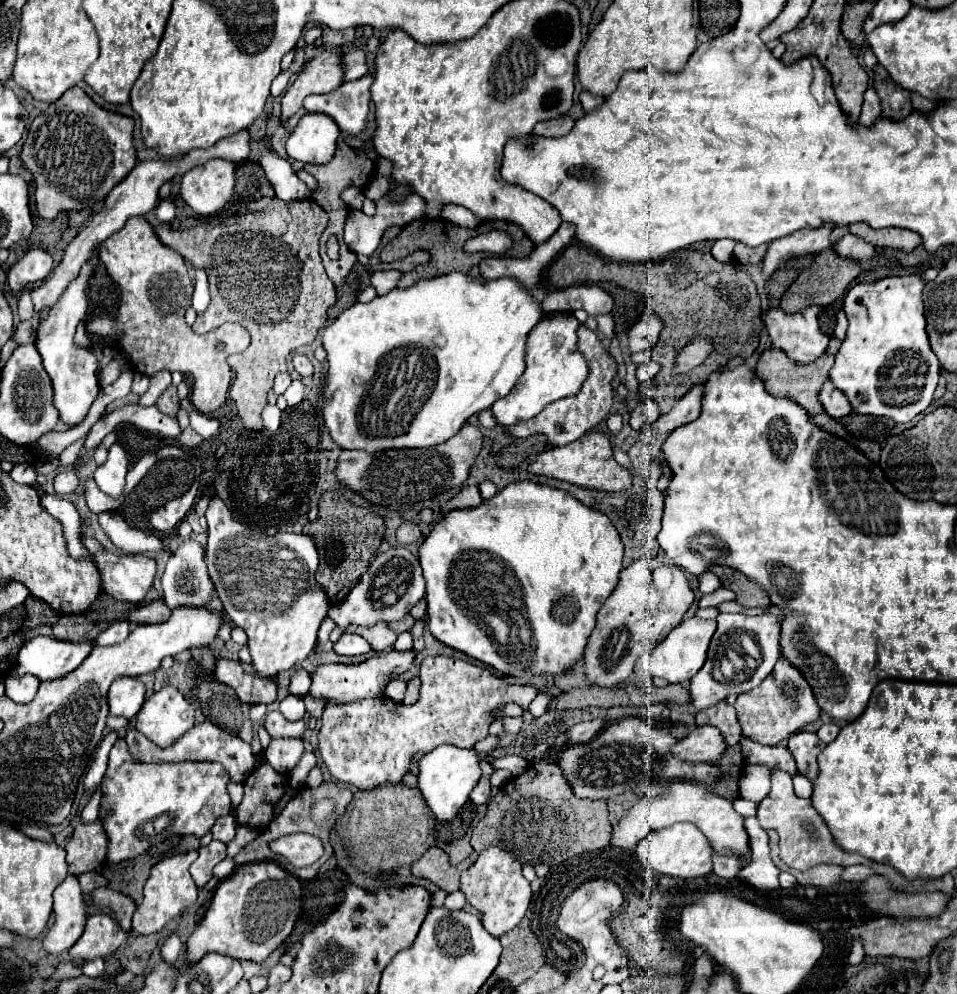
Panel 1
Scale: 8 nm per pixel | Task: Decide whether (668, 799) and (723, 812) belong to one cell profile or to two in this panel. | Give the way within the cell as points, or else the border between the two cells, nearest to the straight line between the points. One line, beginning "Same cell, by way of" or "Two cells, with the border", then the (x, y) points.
Same cell, by way of (707, 807)

